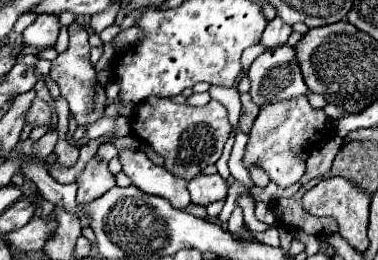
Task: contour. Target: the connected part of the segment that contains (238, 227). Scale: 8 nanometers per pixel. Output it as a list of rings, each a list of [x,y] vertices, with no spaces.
[[[239,206],[234,209],[227,224],[229,232],[233,234],[245,233],[246,226],[243,219],[243,211]]]

